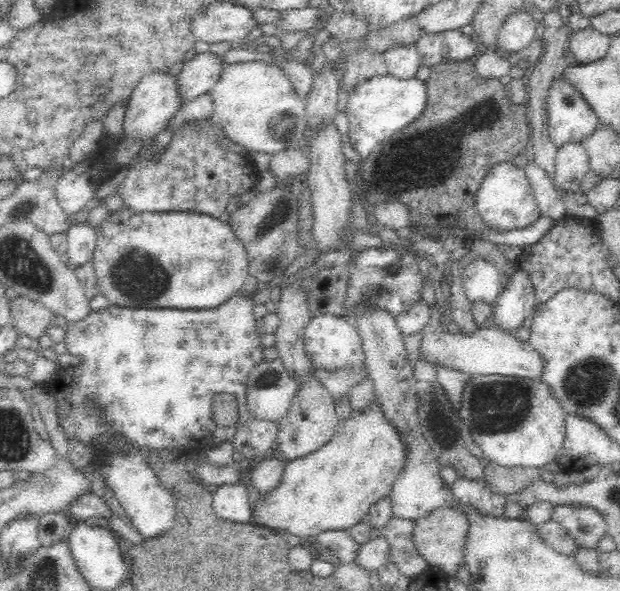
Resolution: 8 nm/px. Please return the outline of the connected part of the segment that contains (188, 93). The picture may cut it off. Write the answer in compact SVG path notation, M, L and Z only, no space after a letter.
M209 51L196 53L193 58L185 62L182 72L179 74L181 88L185 89L184 99L212 91L221 80L225 67L223 55Z

